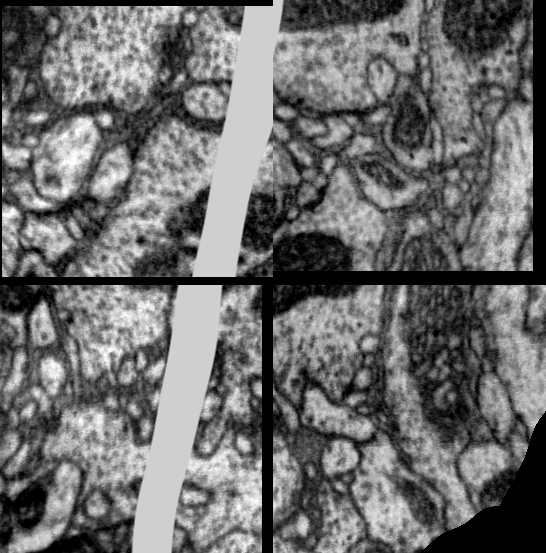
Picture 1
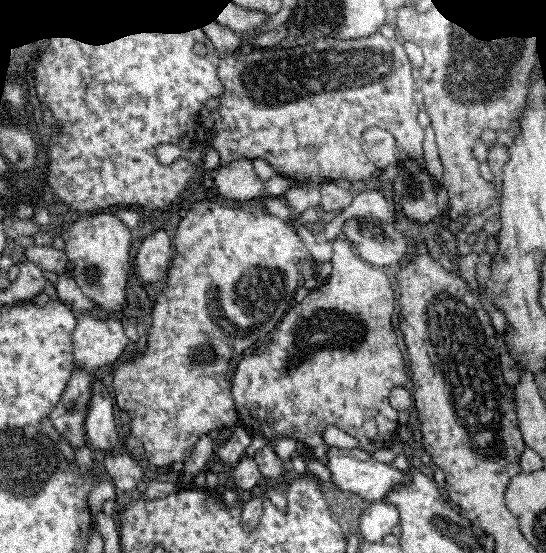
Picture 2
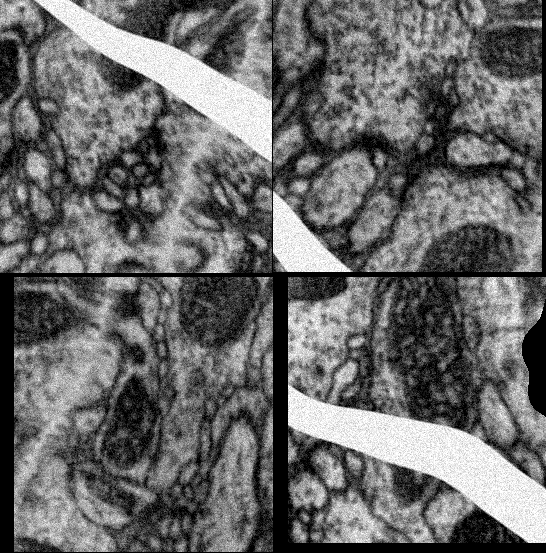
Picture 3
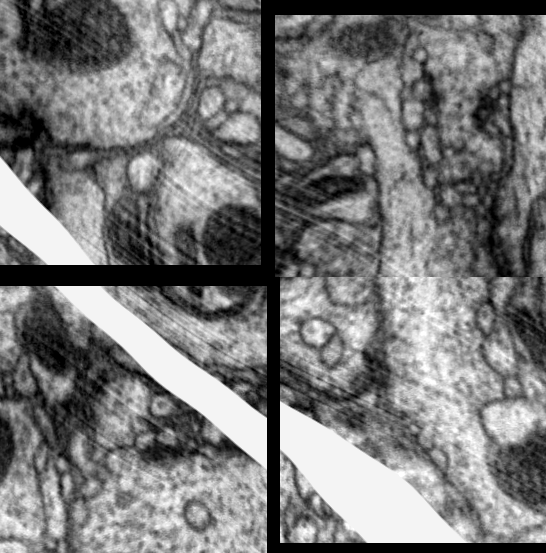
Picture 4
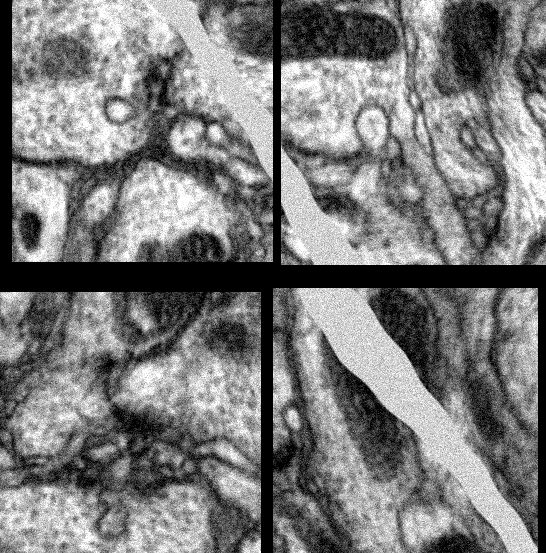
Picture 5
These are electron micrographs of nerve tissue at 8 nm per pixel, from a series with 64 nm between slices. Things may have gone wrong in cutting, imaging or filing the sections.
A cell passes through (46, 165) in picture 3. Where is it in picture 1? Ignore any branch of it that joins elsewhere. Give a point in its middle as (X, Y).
(53, 373)

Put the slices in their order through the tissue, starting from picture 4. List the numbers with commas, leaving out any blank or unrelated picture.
4, 5, 2, 1, 3

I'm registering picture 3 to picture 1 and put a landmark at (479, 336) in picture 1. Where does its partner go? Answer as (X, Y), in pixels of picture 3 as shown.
(472, 334)

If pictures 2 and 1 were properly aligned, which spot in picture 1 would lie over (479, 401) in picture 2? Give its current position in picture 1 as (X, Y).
(439, 359)

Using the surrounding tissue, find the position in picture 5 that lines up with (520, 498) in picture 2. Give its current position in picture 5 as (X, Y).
(415, 534)

